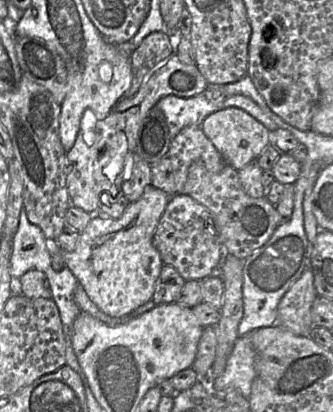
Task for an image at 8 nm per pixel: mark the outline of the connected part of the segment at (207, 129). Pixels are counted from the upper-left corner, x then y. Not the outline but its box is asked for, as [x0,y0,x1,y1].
[201,107,271,171]

